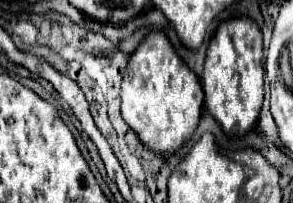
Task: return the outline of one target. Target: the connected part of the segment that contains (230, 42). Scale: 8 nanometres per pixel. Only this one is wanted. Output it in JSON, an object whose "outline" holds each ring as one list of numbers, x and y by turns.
{"outline":[[249,18,221,22,207,48,203,92,209,114,221,124,227,136,245,136,257,124,265,94,263,78,263,36,257,24]]}

